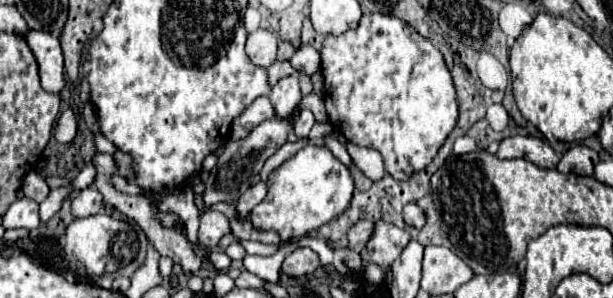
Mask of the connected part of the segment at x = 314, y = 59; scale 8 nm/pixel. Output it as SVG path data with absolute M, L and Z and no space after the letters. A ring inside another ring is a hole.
M303 44L303 46L299 46L299 48L295 50L295 54L293 54L293 58L291 58L289 62L291 62L291 66L293 66L295 70L313 76L315 72L319 72L321 56L319 56L319 52L317 52L313 46Z

